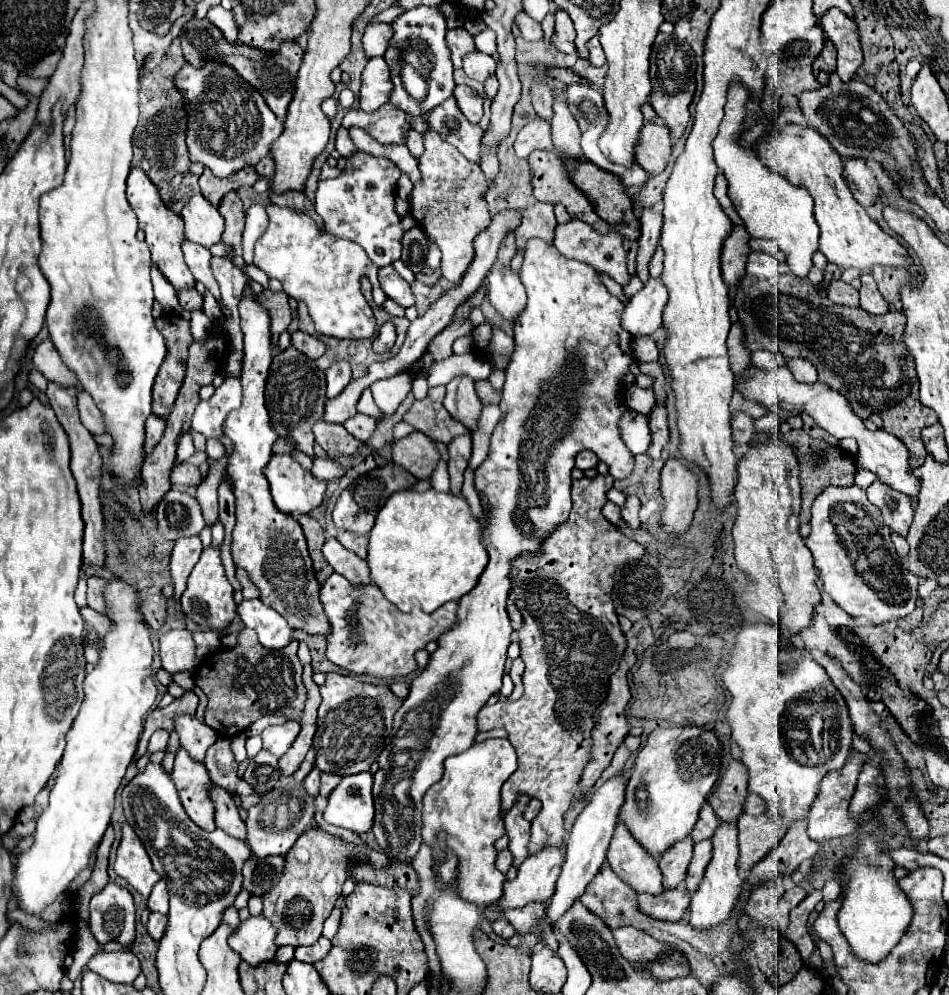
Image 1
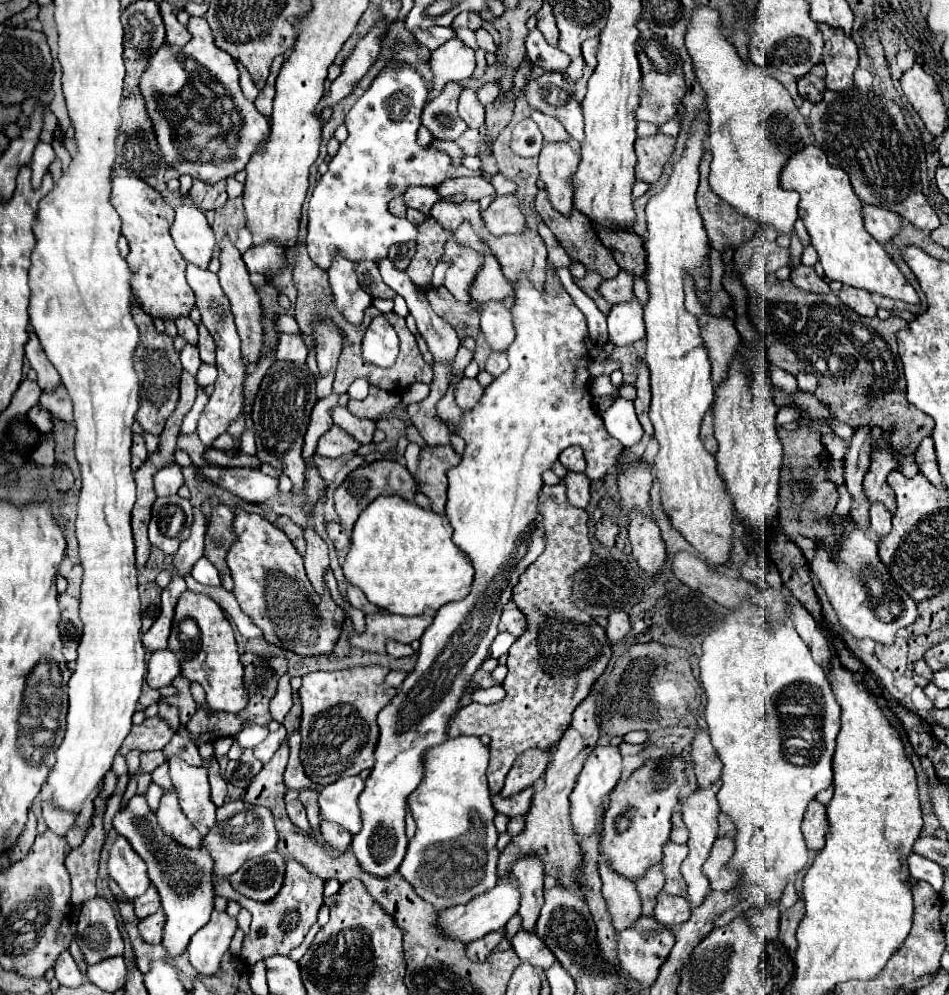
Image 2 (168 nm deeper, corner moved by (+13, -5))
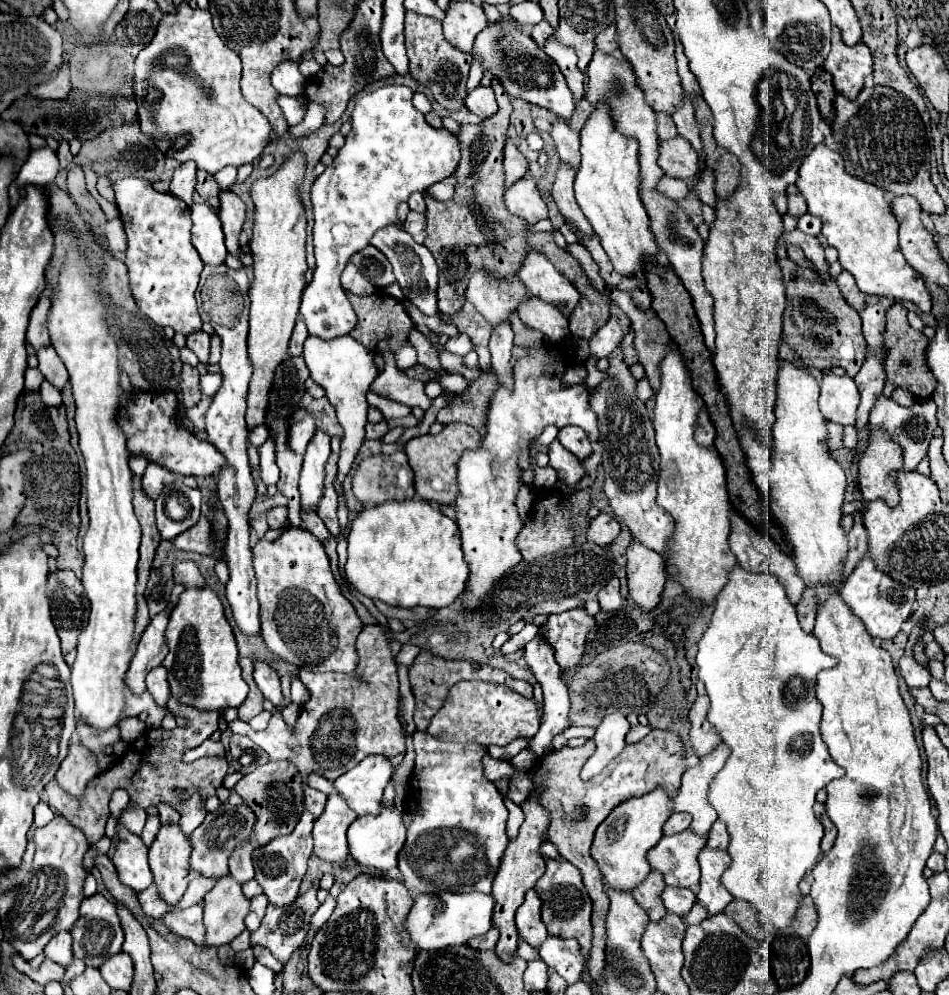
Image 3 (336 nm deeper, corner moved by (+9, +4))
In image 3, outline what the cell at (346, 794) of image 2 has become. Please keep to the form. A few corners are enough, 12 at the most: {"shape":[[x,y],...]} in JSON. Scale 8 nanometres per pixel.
{"shape":[[367,756],[333,782],[357,816],[379,814],[393,774],[385,756]]}

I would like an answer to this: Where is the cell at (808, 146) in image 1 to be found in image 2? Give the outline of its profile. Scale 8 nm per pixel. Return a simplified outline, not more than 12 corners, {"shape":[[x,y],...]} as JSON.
{"shape":[[809,145],[781,185],[827,279],[905,303],[915,289],[863,227],[841,167]]}

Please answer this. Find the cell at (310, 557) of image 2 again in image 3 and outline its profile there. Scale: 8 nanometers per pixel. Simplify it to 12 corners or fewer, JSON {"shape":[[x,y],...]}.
{"shape":[[317,430],[307,446],[301,508],[317,512],[325,490],[329,436]]}

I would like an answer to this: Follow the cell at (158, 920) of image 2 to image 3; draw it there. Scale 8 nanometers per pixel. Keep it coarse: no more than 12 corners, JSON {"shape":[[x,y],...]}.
{"shape":[[171,908],[169,932],[203,944],[203,908]]}

